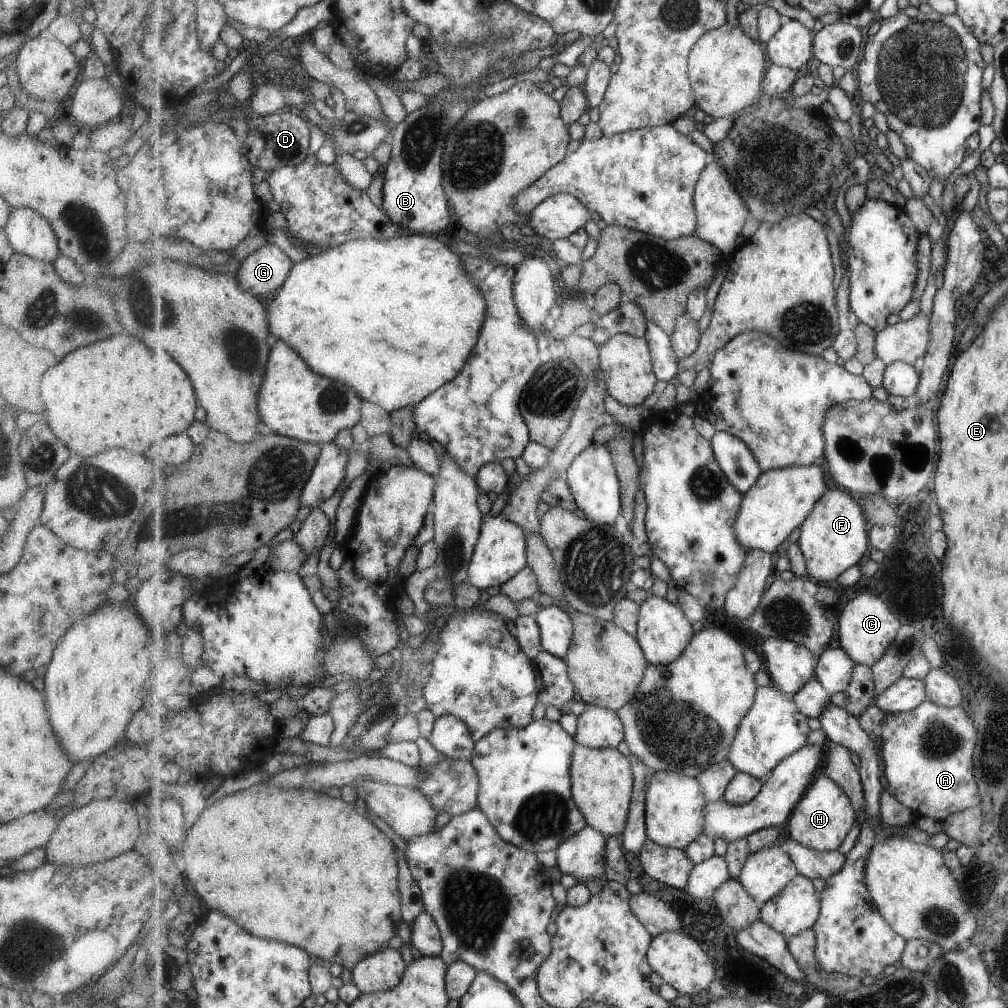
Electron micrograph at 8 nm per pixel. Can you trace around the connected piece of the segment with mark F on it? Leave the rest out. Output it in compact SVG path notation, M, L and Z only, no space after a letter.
M841 488L825 493L800 530L798 541L807 561L809 578L819 582L837 580L847 568L858 565L869 550L870 528L864 508L857 495Z

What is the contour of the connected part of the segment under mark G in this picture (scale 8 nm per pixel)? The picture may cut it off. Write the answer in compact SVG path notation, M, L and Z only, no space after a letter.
M265 244L237 270L240 287L255 296L275 294L288 280L294 262L276 245Z

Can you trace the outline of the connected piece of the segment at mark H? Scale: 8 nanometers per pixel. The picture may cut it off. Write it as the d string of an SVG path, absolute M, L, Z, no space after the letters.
M824 773L815 778L808 792L799 800L787 824L790 837L803 846L818 851L837 851L857 822L858 816L851 799L832 778Z

